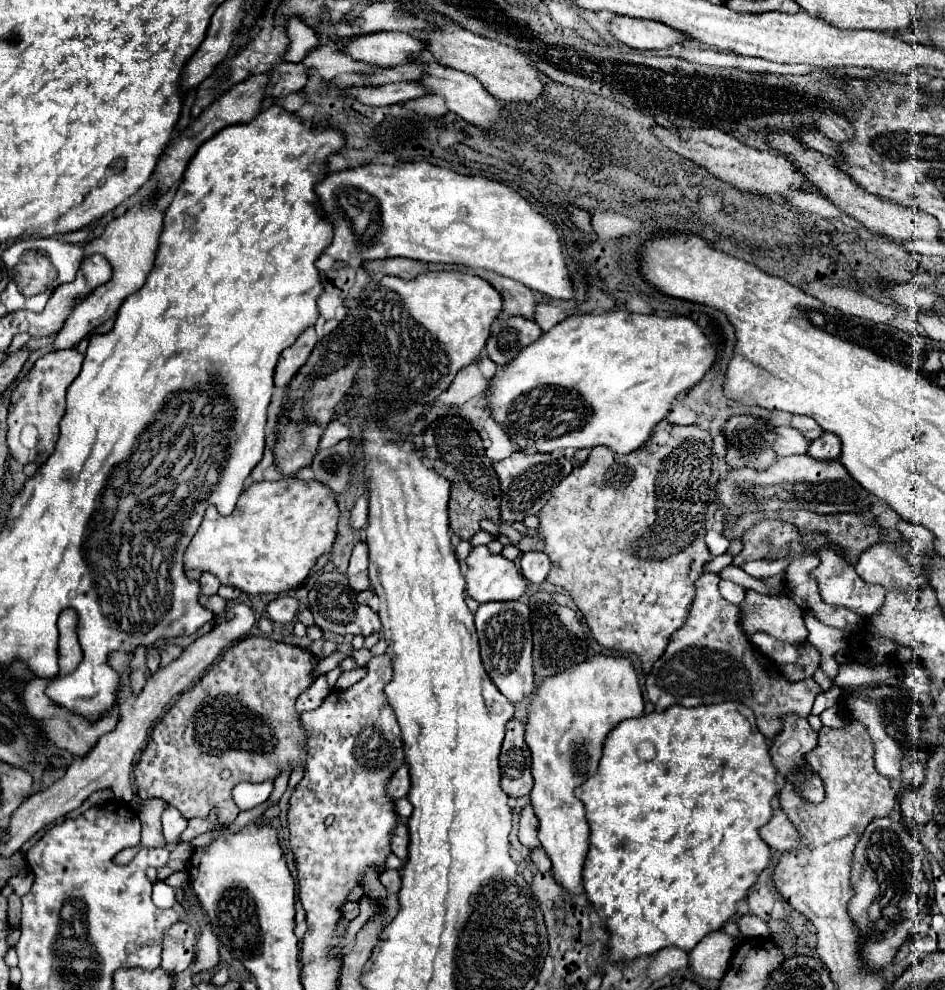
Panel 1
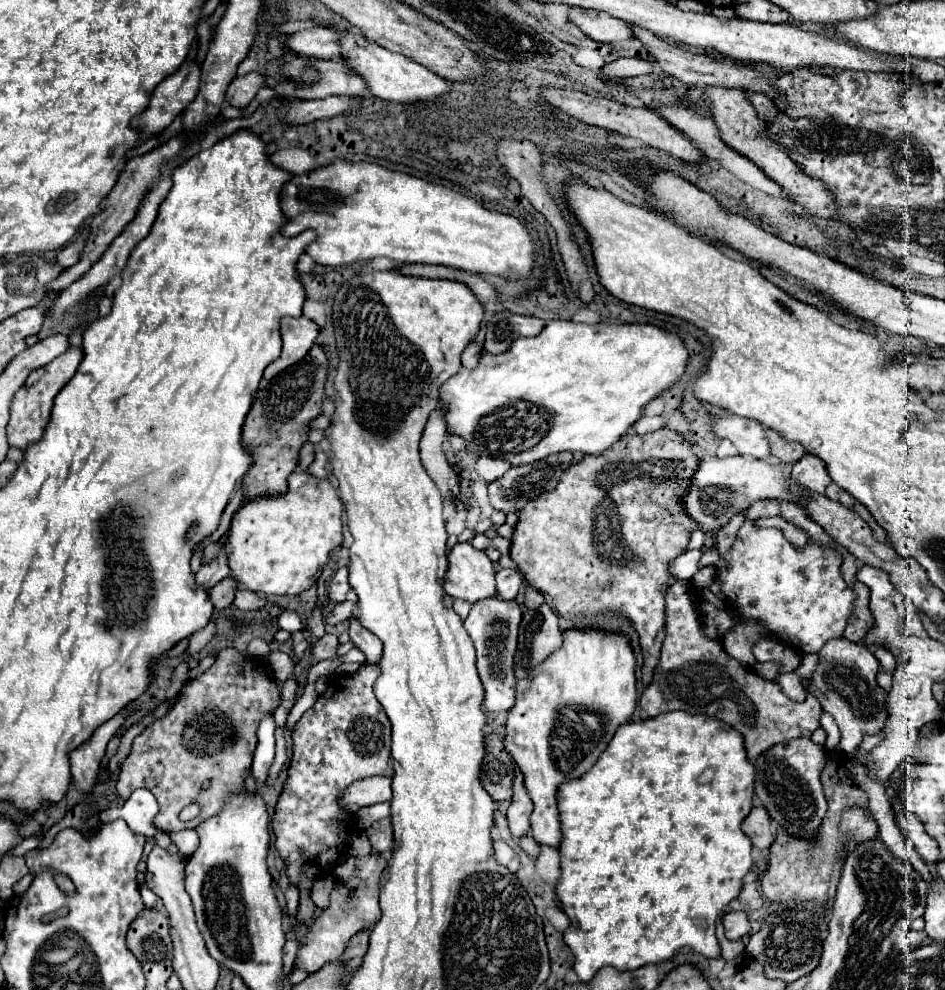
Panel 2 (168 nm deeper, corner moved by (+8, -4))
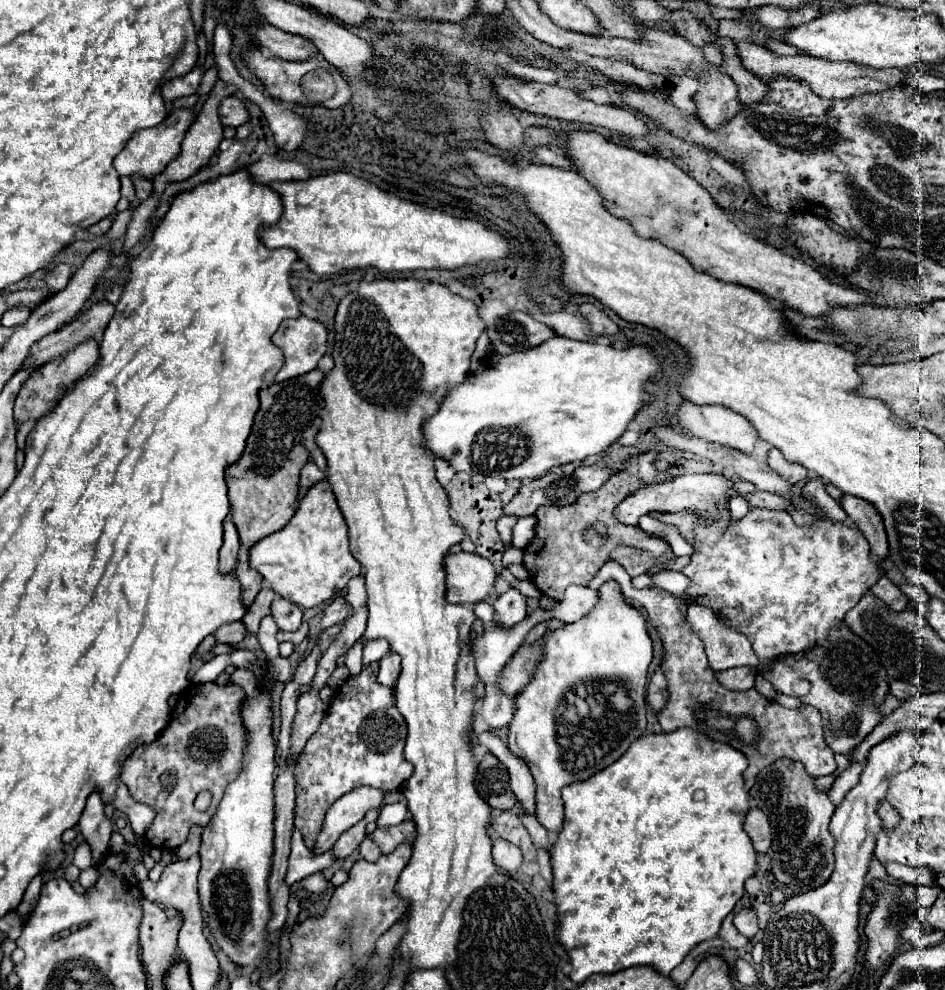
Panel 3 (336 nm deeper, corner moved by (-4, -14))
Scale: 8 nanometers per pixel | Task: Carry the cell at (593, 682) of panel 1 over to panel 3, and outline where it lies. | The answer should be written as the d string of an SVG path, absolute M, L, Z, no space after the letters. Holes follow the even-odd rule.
M610 580L606 584L602 584L598 588L600 592L600 604L596 604L596 608L592 608L592 612L588 612L588 616L582 616L580 620L572 622L572 624L566 624L562 628L556 628L552 630L548 636L546 636L546 642L544 642L544 656L540 660L540 664L536 666L536 672L532 676L532 680L528 682L528 686L524 686L524 692L520 692L514 702L516 702L516 708L514 708L514 718L510 720L508 724L508 746L510 750L520 756L528 768L530 768L530 774L536 782L536 818L538 822L552 834L558 834L560 832L560 826L562 826L562 820L564 820L564 808L562 808L562 798L560 798L560 790L576 780L588 780L590 776L594 776L596 772L604 770L606 766L610 766L612 762L616 762L626 750L628 746L642 736L642 732L646 730L646 682L648 682L648 668L650 668L650 662L652 662L652 638L648 634L648 626L646 626L646 618L642 616L642 612L634 606L630 606L626 602L626 598L622 596L622 590L620 590L620 584Z

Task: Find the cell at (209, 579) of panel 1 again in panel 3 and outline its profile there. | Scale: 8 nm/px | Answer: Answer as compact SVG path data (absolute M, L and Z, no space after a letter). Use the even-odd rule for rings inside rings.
M226 518L224 520L224 546L220 550L220 568L222 568L222 572L234 572L238 548L240 548L240 542L238 542L236 526L230 518Z

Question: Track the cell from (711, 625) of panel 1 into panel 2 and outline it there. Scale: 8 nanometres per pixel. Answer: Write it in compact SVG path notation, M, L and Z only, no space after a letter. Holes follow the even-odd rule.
M674 582L666 594L666 638L662 644L660 664L640 698L640 706L648 716L658 716L670 710L714 716L744 736L750 760L756 760L764 750L778 742L810 736L820 726L818 716L822 706L810 692L808 680L802 680L806 700L790 700L776 682L762 680L754 670L748 670L738 660L730 658L720 640L712 640L704 634L698 616L700 596L694 592L694 582Z

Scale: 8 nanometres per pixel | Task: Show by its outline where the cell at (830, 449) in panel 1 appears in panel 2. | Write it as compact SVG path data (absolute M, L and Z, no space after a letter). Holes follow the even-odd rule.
M804 454L792 466L792 478L796 482L800 482L802 486L806 486L808 490L818 492L818 494L824 494L826 486L830 484L828 470L826 470L824 462L820 458L816 458L814 454Z

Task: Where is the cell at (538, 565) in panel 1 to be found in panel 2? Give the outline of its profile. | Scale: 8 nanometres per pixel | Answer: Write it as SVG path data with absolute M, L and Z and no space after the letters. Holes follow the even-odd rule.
M498 570L496 572L496 588L498 588L500 598L504 600L514 600L522 582L524 582L524 574L520 574L520 570Z

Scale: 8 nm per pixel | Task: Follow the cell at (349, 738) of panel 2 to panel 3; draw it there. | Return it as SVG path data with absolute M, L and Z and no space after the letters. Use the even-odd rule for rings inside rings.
M378 662L362 668L358 676L350 676L336 696L294 766L296 808L294 826L302 832L304 844L312 848L322 828L326 810L356 786L372 786L378 790L400 790L412 776L412 764L404 758L406 722L396 708L390 688L378 684Z

